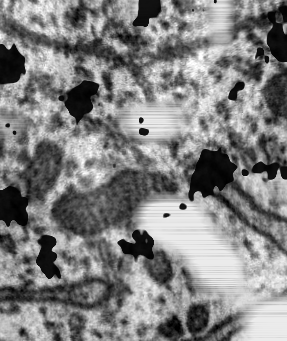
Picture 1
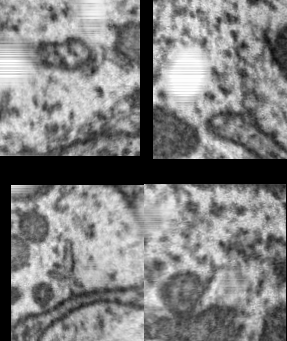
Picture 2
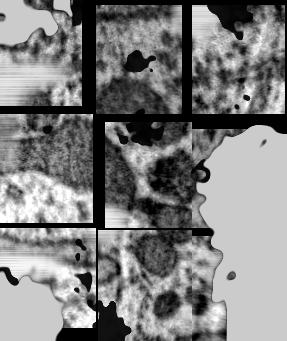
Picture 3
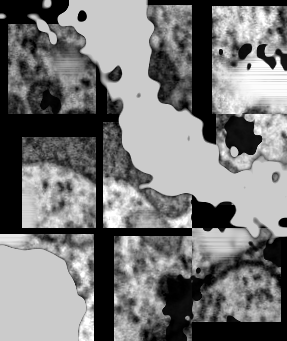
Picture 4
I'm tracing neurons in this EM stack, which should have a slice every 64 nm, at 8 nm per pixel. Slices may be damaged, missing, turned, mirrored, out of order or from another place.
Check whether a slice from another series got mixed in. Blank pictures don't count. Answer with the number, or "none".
none

